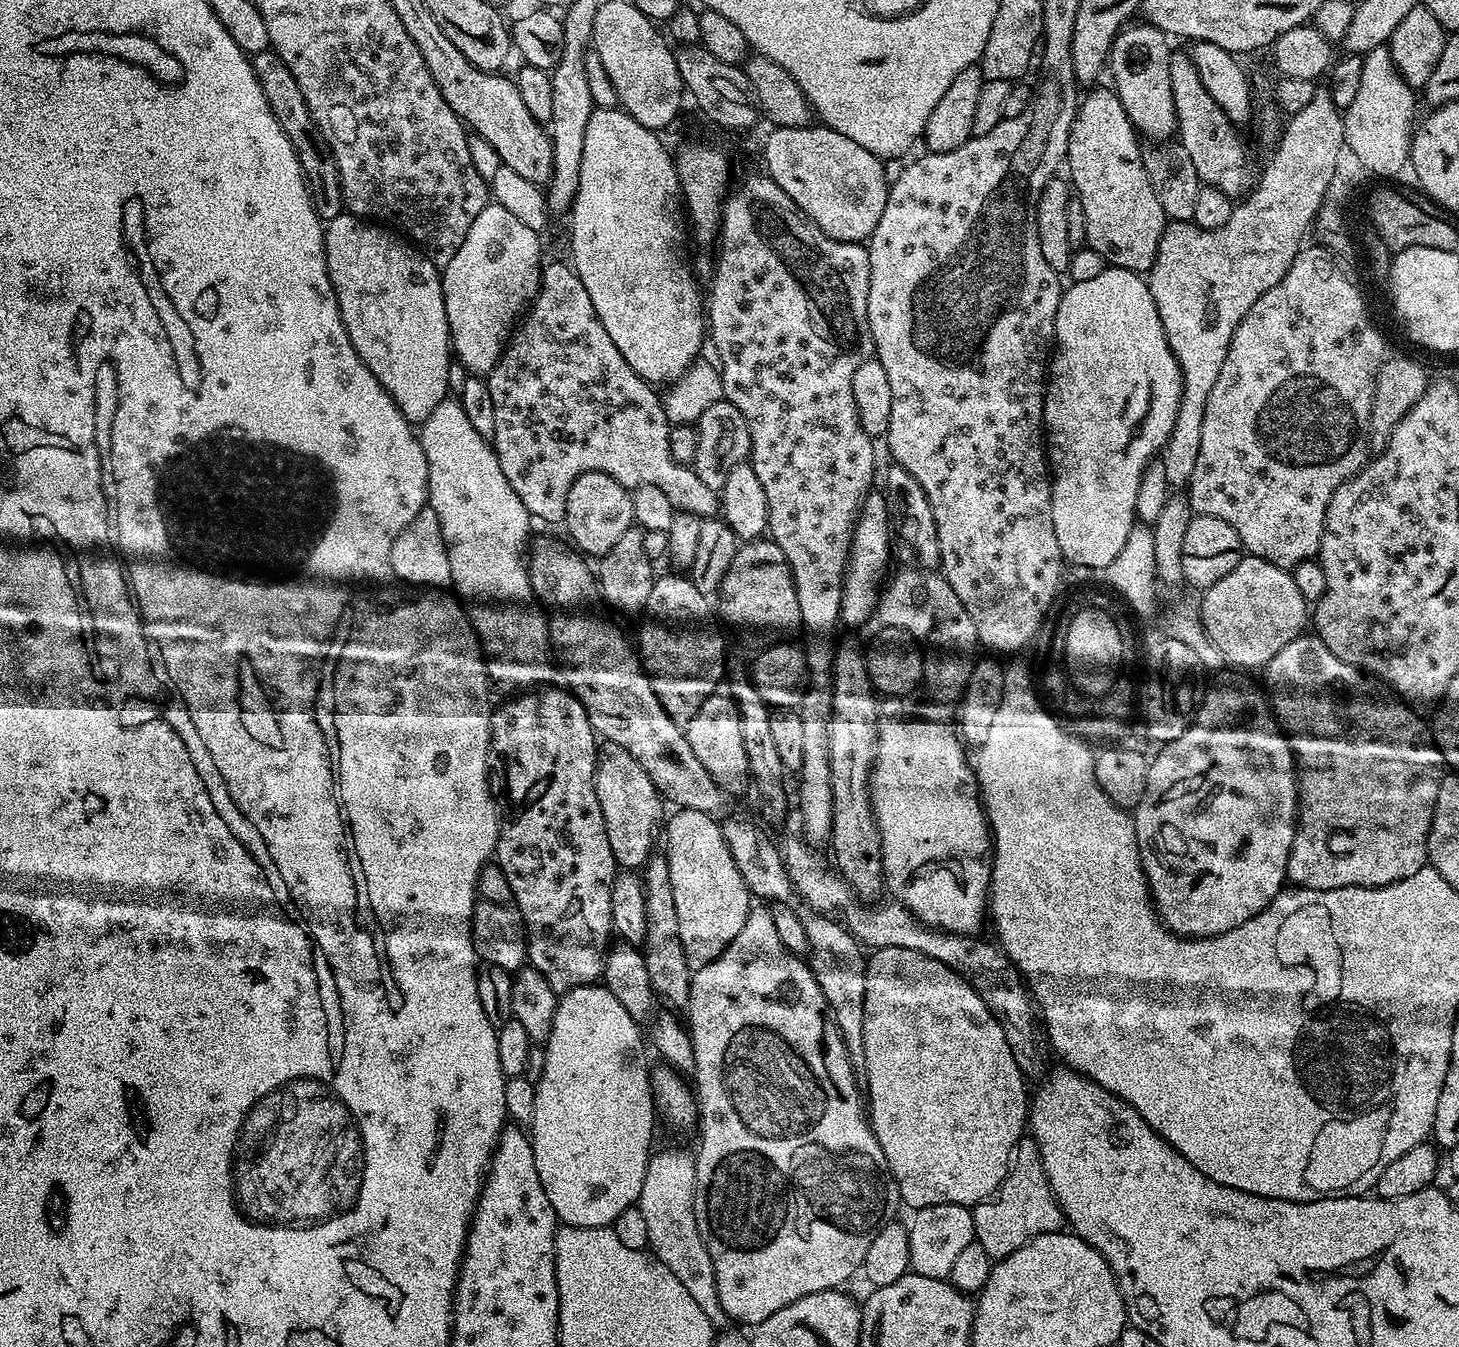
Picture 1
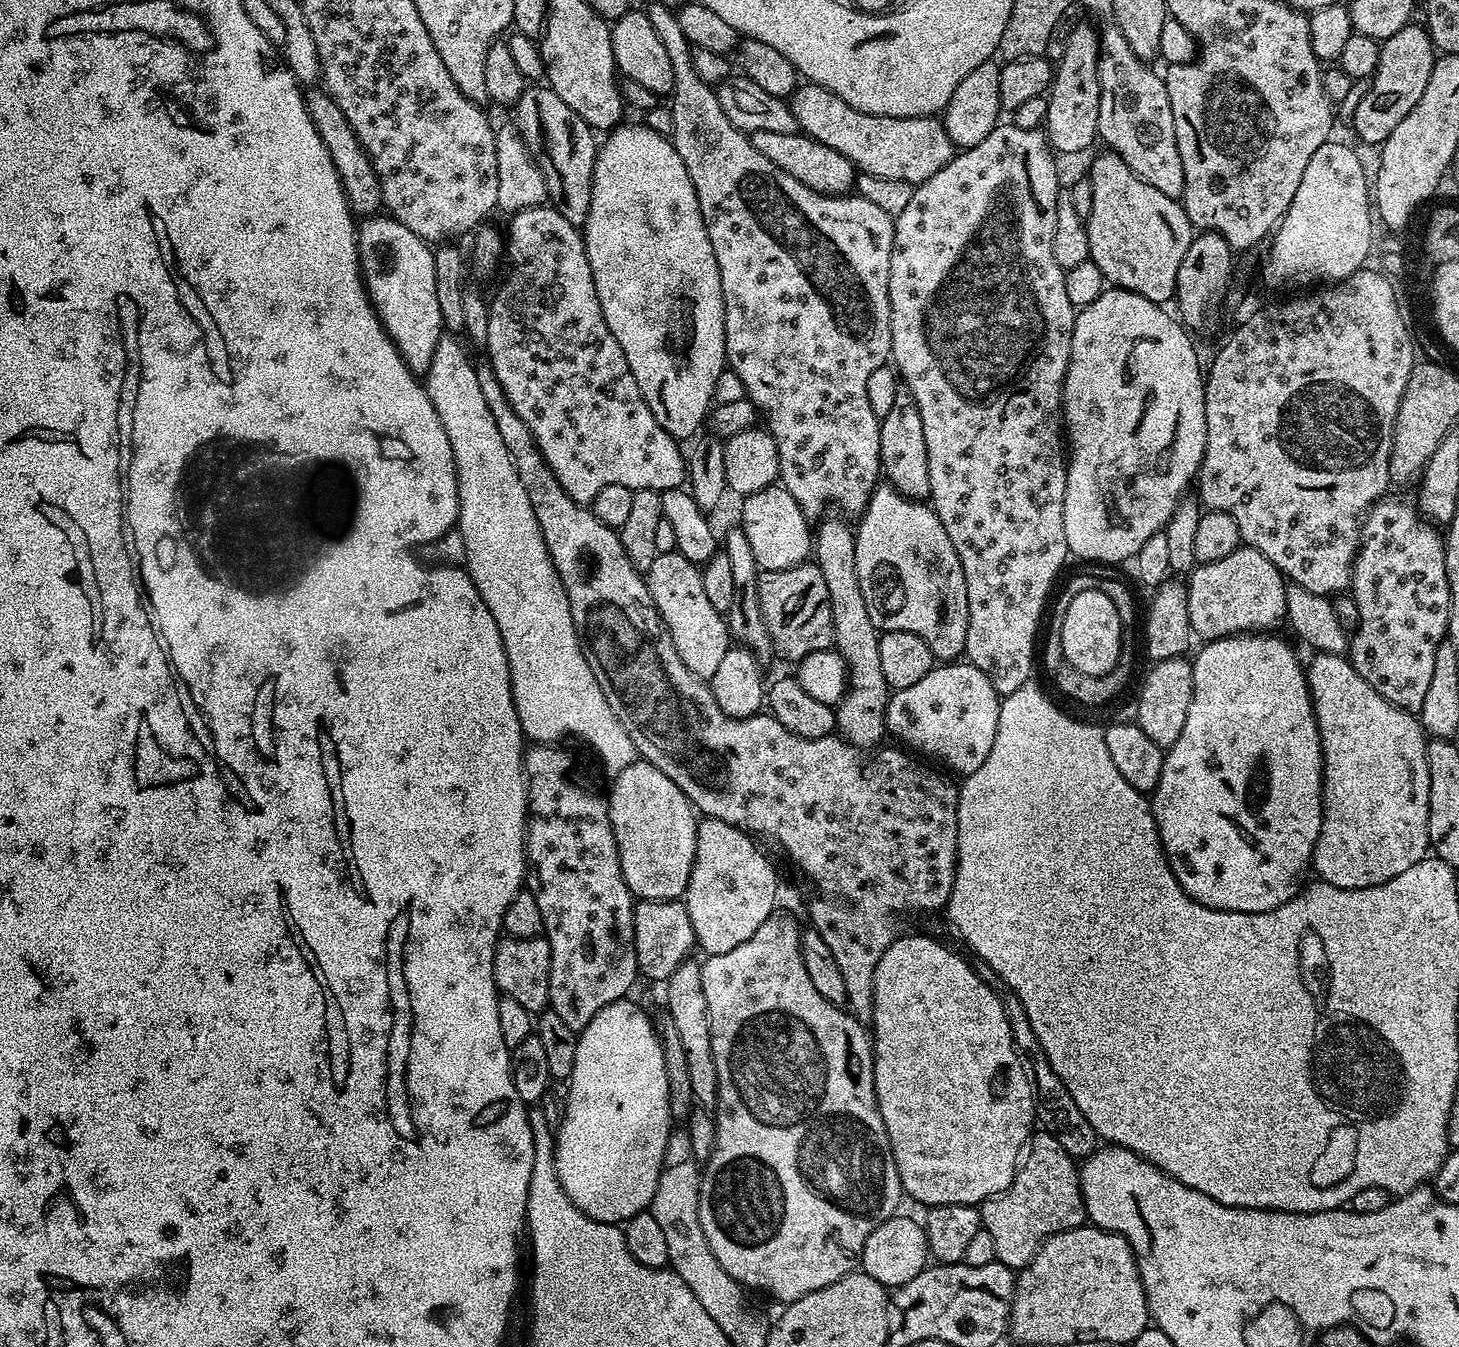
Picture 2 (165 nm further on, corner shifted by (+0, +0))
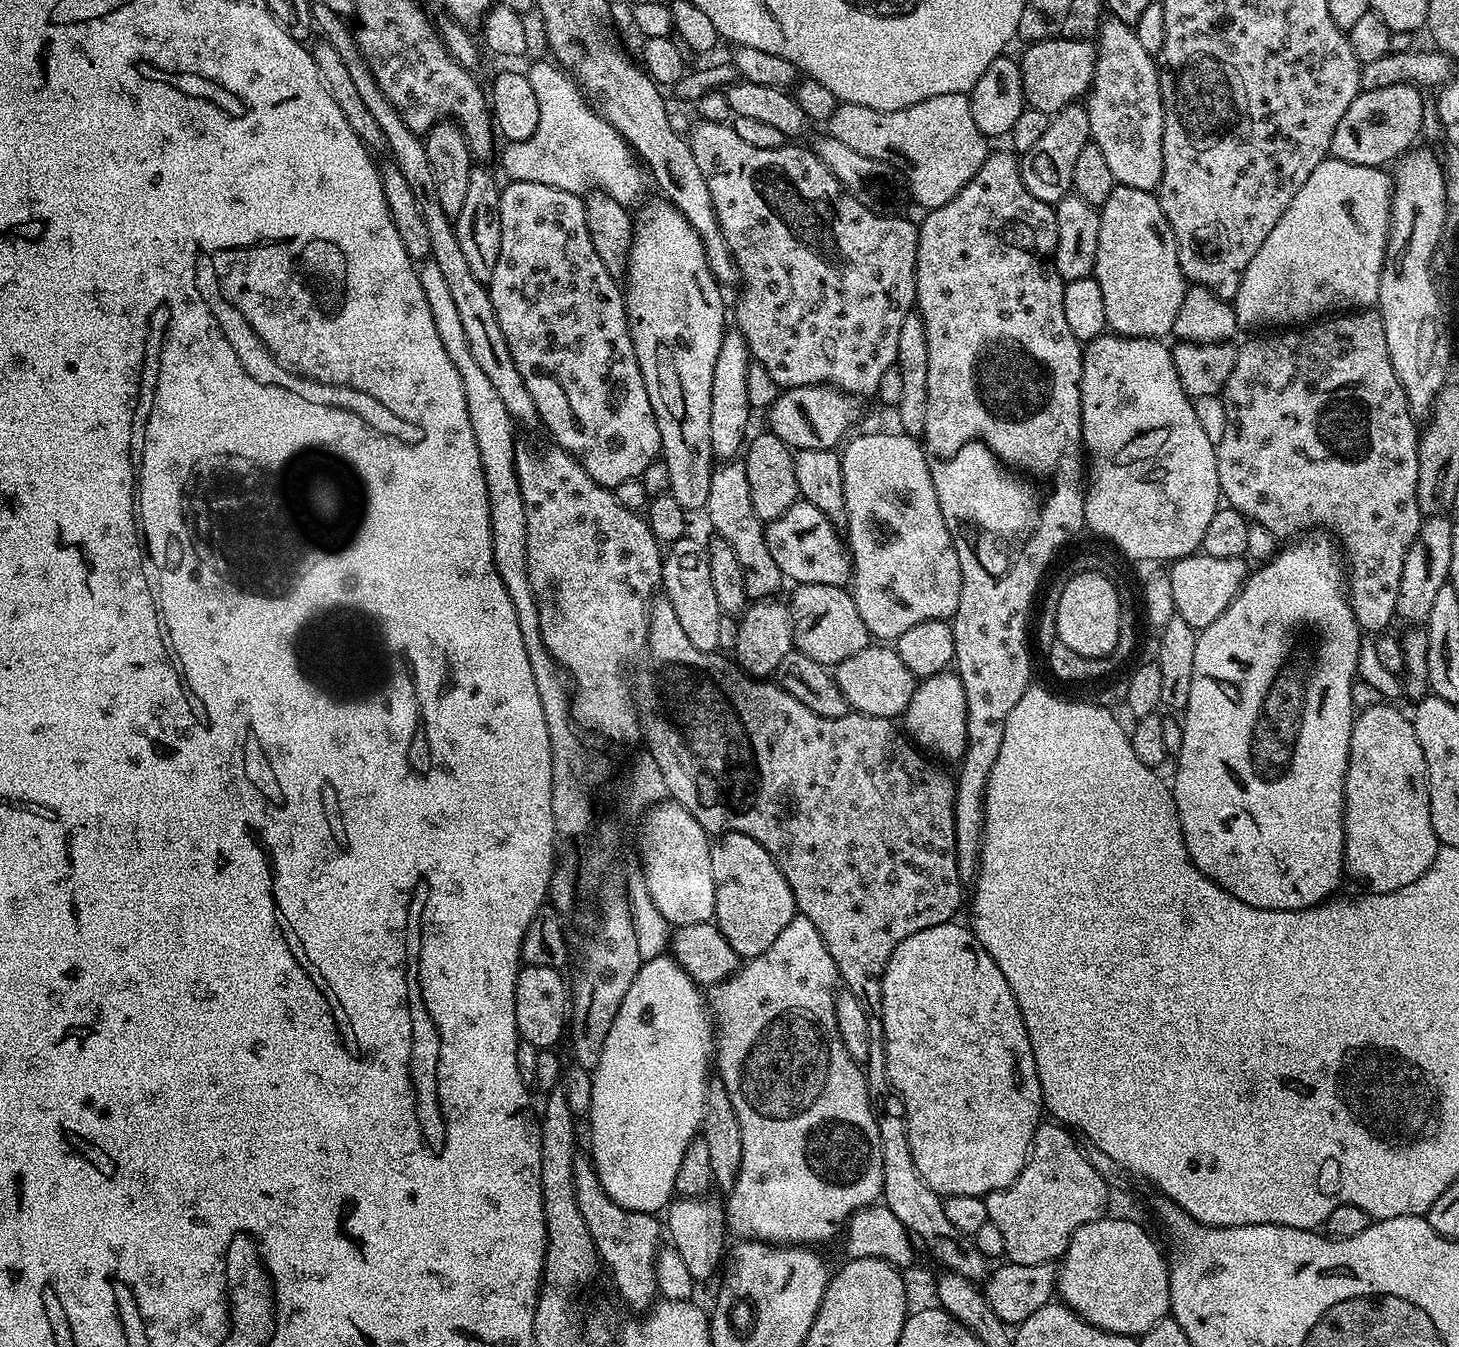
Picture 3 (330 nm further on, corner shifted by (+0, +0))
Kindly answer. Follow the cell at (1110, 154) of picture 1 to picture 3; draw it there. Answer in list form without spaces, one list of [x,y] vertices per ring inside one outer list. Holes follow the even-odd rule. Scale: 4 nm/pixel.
[[[1117,184],[1099,213],[1094,275],[1102,286],[1108,328],[1118,336],[1167,337],[1184,301],[1186,281],[1178,262],[1174,230],[1162,214],[1159,199],[1152,192]]]

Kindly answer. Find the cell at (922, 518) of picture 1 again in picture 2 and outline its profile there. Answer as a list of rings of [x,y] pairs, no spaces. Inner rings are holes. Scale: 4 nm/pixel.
[[[901,386],[894,398],[894,407],[880,417],[878,446],[883,479],[909,500],[927,501],[930,497],[930,466],[926,458],[926,434],[922,431],[922,414],[918,414],[918,402],[914,402],[908,388]]]

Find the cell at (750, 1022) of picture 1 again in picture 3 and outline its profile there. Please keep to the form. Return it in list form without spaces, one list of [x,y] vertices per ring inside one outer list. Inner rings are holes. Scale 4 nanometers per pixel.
[[[797,915],[774,938],[774,946],[762,954],[745,959],[736,973],[728,980],[711,989],[710,1012],[714,1017],[714,1064],[720,1067],[718,1078],[734,1102],[734,1114],[738,1114],[738,1126],[742,1126],[742,1166],[736,1175],[736,1184],[727,1193],[724,1204],[724,1218],[729,1233],[740,1240],[762,1240],[765,1244],[785,1246],[820,1246],[836,1235],[852,1219],[852,1215],[863,1208],[871,1208],[882,1196],[882,1138],[878,1134],[878,1122],[874,1122],[872,1103],[868,1097],[868,1078],[865,1069],[846,1054],[842,1038],[838,1038],[838,1022],[834,1022],[836,1013],[836,994],[838,991],[838,973],[822,934],[814,930],[810,918]]]

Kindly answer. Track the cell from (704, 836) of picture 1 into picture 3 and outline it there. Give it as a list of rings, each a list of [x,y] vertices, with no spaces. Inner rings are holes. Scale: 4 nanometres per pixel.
[[[725,832],[717,840],[711,845],[716,911],[714,923],[740,957],[751,958],[770,950],[770,946],[774,946],[774,938],[778,938],[778,934],[790,926],[790,922],[798,915],[796,899],[776,861],[757,840],[737,832]]]

